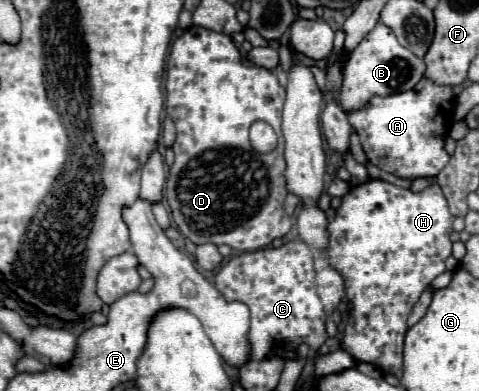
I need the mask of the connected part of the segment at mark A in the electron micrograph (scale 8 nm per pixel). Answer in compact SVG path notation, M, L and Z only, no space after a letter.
M422 79L414 89L386 97L372 97L362 109L348 111L348 121L356 129L362 149L372 165L402 179L438 175L448 163L450 155L444 151L444 137L452 115L454 93L452 87L436 85Z

